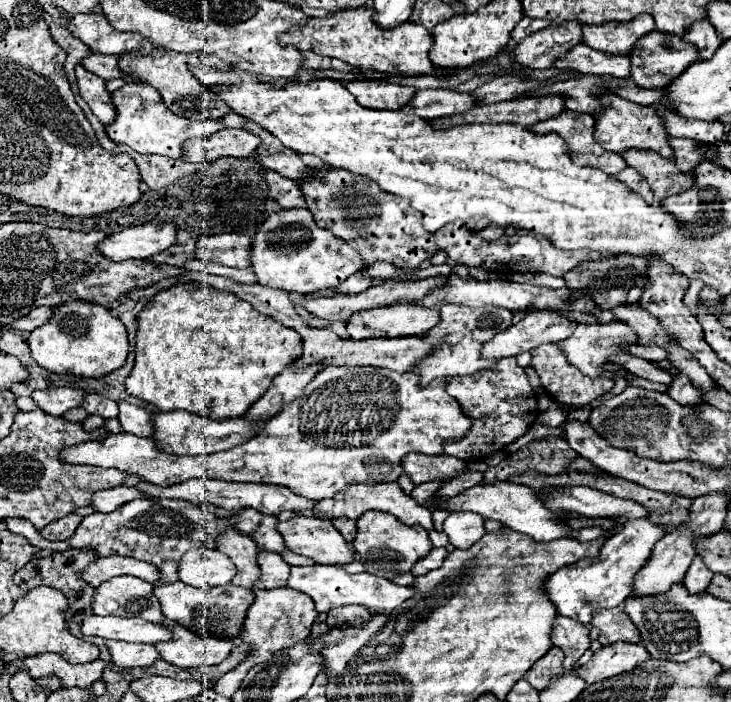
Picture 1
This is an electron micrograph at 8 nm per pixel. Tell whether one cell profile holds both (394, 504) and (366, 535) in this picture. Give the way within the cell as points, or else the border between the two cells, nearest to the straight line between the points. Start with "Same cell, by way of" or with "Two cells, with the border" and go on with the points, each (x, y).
Two cells, with the border (356, 521), (360, 520), (361, 516), (364, 516), (365, 512), (368, 511), (388, 512), (399, 522), (407, 526), (422, 526), (428, 533)

